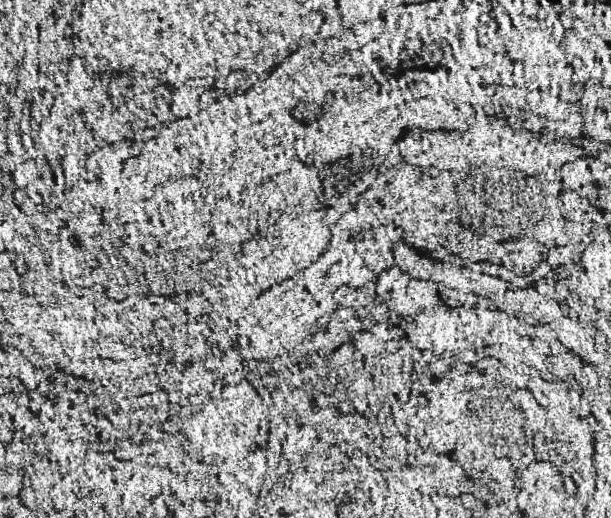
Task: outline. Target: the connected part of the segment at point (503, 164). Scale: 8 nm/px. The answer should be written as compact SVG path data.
M497 120L476 122L464 132L436 128L408 128L400 132L384 158L378 182L344 212L342 220L332 230L326 252L296 276L262 292L254 304L236 318L228 344L220 356L212 360L210 372L222 382L240 382L254 362L266 362L278 354L290 354L302 340L306 324L332 304L336 284L350 282L364 286L372 276L378 276L378 272L382 272L382 268L392 260L390 244L396 238L410 240L410 244L418 244L418 248L426 248L428 252L439 252L441 256L450 254L464 258L465 252L470 251L472 259L492 262L504 268L510 268L512 264L522 266L526 262L540 262L550 248L570 240L568 222L556 204L560 188L556 170L562 160L564 154L560 148L525 136Z

